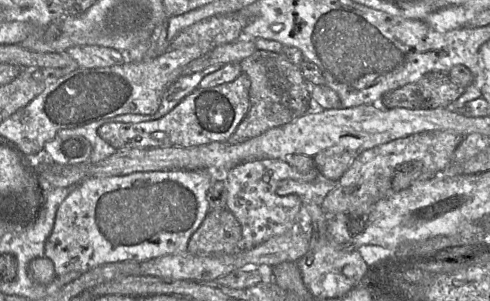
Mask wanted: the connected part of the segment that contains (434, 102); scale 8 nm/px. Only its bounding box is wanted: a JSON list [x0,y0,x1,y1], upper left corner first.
[380,71,464,109]

